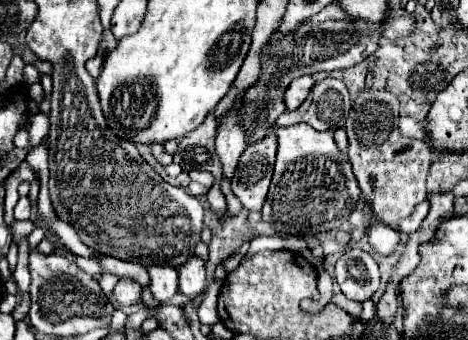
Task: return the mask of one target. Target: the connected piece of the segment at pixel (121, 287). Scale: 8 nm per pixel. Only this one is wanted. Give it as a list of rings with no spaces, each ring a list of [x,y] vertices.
[[[120,279],[114,287],[114,299],[120,309],[130,309],[136,303],[140,303],[142,287],[130,279]]]

